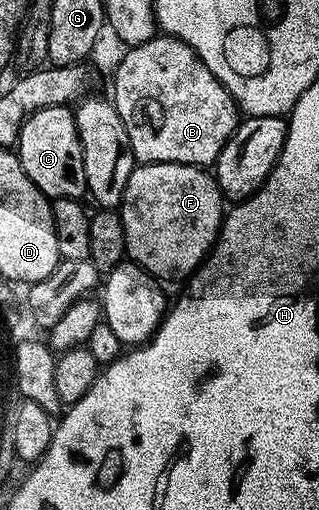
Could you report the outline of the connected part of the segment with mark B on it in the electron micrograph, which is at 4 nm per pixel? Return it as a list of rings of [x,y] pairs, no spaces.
[[[156,34],[148,42],[127,47],[112,79],[112,103],[128,130],[138,164],[213,165],[240,123],[230,91],[177,36]]]

